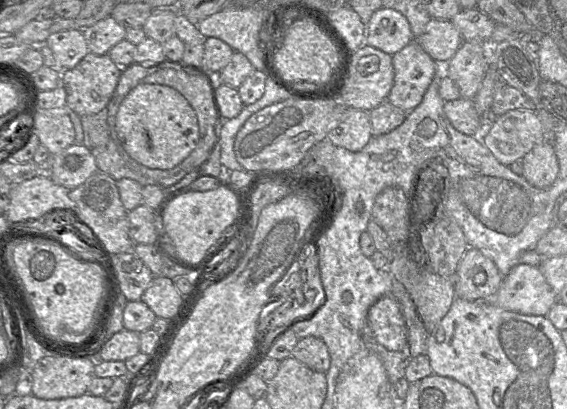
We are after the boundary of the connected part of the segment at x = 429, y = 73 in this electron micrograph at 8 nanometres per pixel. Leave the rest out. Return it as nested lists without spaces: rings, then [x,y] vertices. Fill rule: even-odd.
[[[414,40],[392,55],[394,82],[387,101],[405,113],[422,101],[436,73],[436,62]]]

